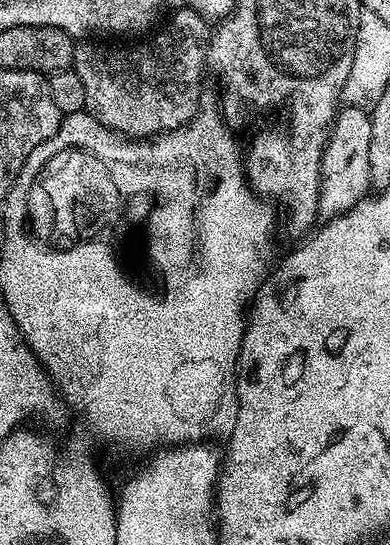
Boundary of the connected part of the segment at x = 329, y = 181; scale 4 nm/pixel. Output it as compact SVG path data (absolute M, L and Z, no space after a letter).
M347 104L336 113L321 158L320 219L330 220L341 216L349 212L349 208L353 208L360 199L368 197L373 184L369 164L369 139L372 136L371 115L364 107Z

